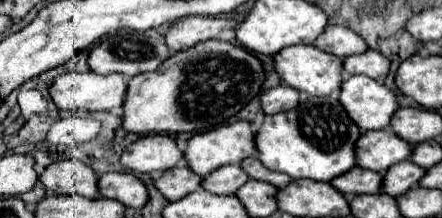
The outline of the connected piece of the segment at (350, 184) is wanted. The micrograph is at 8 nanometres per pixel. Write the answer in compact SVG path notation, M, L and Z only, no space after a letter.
M354 167L352 171L332 179L330 185L346 197L360 195L360 193L378 193L380 185L382 185L382 175L376 171L370 171L370 169Z

